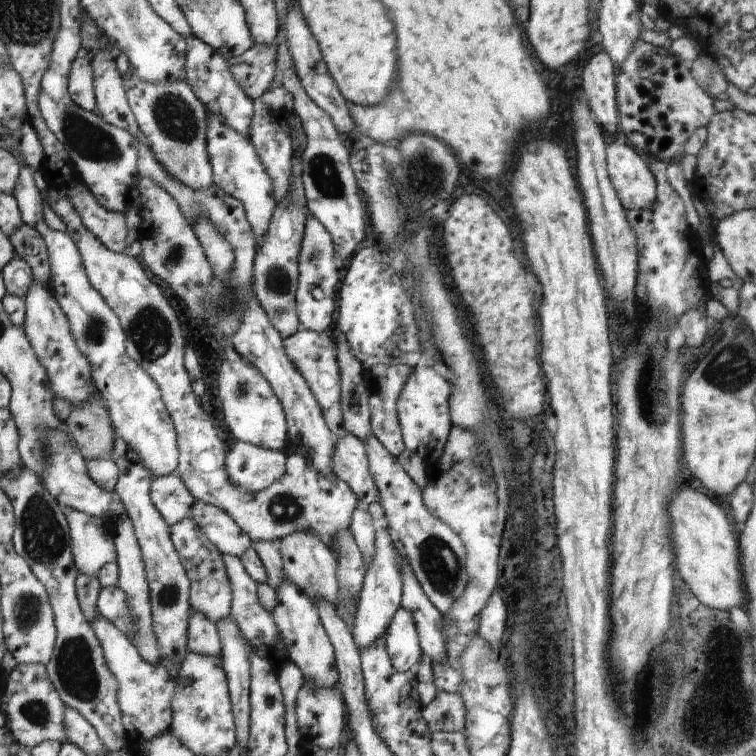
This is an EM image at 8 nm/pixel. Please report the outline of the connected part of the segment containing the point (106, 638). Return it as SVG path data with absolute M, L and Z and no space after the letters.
M98 612L90 624L103 648L108 668L118 683L117 701L122 713L121 721L128 738L127 746L134 753L139 753L144 744L150 742L156 735L171 730L173 715L171 700L175 689L175 679L162 663L152 664L144 661L132 639L120 632Z

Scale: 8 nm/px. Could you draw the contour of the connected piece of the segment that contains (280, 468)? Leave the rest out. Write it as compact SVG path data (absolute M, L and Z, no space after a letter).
M237 441L228 448L224 466L232 484L258 493L285 474L287 456L272 449Z

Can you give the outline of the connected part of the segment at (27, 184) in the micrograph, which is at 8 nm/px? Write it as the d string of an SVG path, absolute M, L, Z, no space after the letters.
M22 166L20 172L11 193L17 202L23 222L36 228L36 222L44 221L42 213L44 199L34 185L33 170L28 166Z

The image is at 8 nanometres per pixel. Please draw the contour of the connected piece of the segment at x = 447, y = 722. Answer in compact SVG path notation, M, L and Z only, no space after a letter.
M440 691L422 708L422 714L431 732L456 732L464 729L466 709L459 693Z

